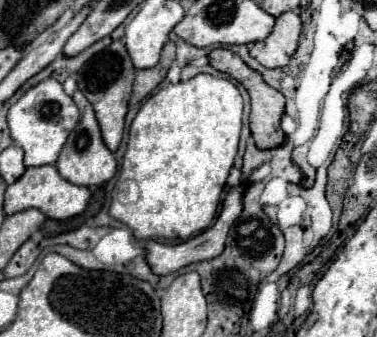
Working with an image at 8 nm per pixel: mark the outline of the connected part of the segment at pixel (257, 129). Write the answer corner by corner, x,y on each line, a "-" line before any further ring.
213,49
209,53
209,61
211,65
217,69
217,71
223,71
223,73
229,73
233,79
237,79
249,93
251,97
251,115
249,115
249,121
251,121
251,133
253,133
253,139
255,139
255,145
259,149
273,149
273,147
279,147
283,141
285,141
285,133
281,131
281,117
283,117
283,109
285,109
285,97
269,87
261,75
257,71
253,71
249,65
243,63
243,59
229,51
229,49

